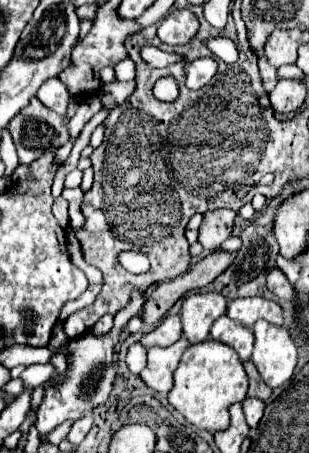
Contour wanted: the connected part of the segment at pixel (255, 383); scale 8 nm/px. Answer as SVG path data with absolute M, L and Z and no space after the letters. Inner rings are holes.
M248 360L248 362L244 362L244 368L246 368L246 372L248 372L248 378L250 378L250 388L248 388L248 396L254 396L254 398L260 398L260 400L268 400L270 398L270 394L272 394L272 390L262 382L262 378L260 378L260 374L258 374L258 370L256 370L256 366Z

